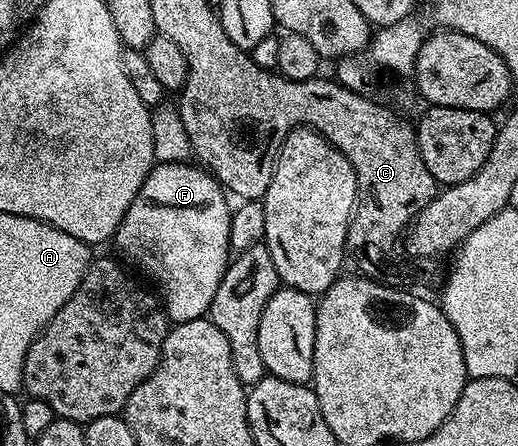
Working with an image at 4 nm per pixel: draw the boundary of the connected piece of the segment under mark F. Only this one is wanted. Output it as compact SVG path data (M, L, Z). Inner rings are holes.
M181 162L152 166L113 239L120 252L152 282L172 323L197 320L210 311L233 254L228 195L214 174L198 169Z

